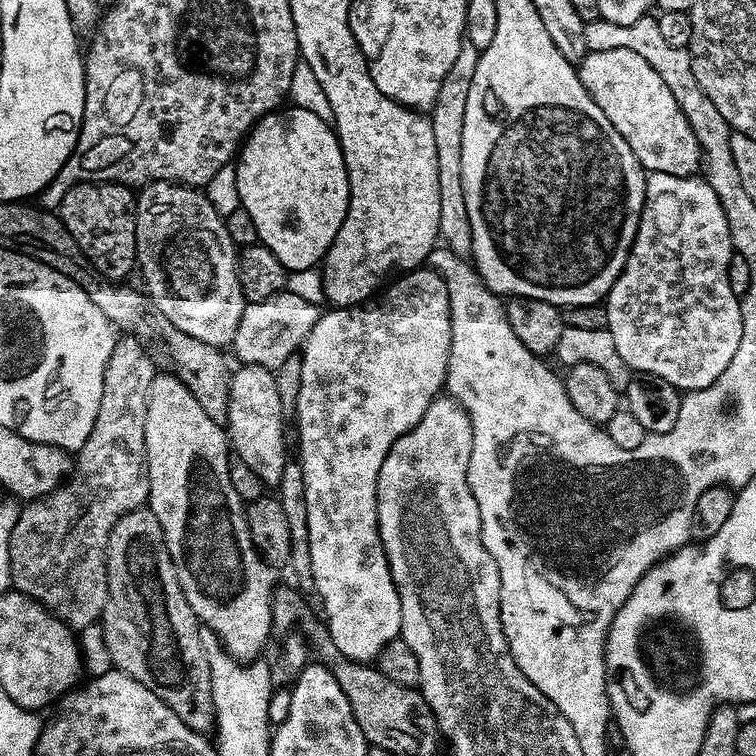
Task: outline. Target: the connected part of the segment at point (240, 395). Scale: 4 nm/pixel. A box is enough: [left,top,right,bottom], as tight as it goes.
[226,364,288,490]

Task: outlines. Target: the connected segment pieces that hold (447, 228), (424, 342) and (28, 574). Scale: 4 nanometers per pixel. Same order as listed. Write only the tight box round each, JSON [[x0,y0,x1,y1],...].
[[430,42,481,258],[296,266,452,662],[10,335,158,630]]

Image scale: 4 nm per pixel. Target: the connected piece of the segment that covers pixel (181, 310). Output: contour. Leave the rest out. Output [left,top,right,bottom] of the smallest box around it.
[134,180,246,349]

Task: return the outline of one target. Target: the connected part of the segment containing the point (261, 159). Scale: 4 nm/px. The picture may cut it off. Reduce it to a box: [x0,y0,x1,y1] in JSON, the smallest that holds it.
[235,106,348,272]

